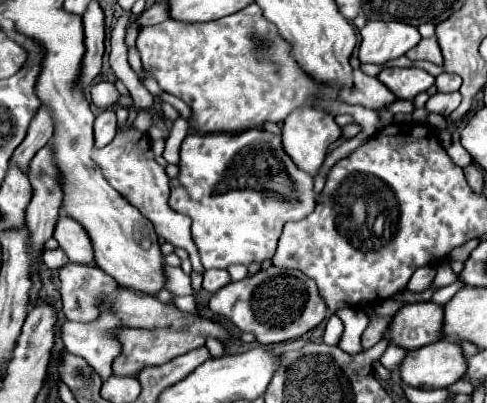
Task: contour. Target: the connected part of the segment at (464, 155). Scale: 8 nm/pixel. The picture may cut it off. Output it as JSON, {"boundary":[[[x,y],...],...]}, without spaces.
{"boundary":[[[460,141],[453,142],[446,151],[453,162],[460,166],[462,169],[464,169],[471,163],[471,156],[467,152],[467,150],[465,150],[463,146],[461,146]]]}

